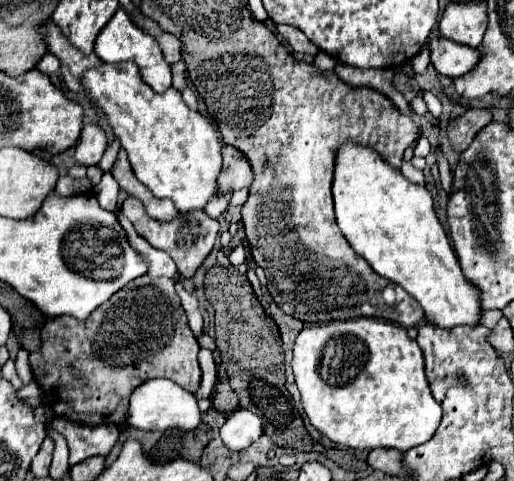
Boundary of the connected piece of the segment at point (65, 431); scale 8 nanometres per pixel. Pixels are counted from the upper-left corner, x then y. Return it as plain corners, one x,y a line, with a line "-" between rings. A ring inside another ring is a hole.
55,419
53,429
67,439
71,465
91,457
107,457
119,439
117,427
69,427
65,419

